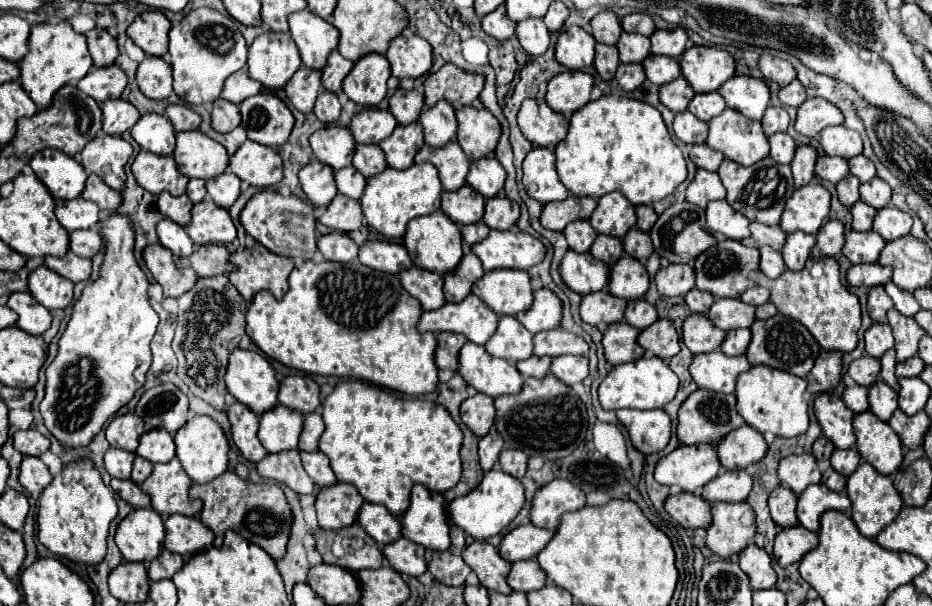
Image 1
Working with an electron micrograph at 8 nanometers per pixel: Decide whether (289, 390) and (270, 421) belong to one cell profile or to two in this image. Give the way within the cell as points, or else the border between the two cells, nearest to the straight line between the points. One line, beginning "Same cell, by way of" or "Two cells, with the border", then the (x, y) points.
Two cells, with the border (279, 404), (287, 405), (288, 407), (290, 407), (290, 409), (295, 409), (296, 411), (303, 413), (305, 416)

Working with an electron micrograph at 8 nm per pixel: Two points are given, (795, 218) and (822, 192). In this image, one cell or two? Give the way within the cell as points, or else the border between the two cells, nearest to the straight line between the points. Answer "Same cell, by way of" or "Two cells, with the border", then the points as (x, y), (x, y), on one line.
Same cell, by way of (806, 201)

